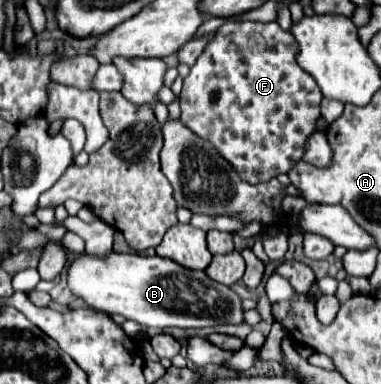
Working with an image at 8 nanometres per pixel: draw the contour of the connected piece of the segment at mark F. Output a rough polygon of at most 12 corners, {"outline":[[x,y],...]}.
{"outline":[[224,22],[180,122],[248,184],[288,174],[322,92],[276,22]]}

